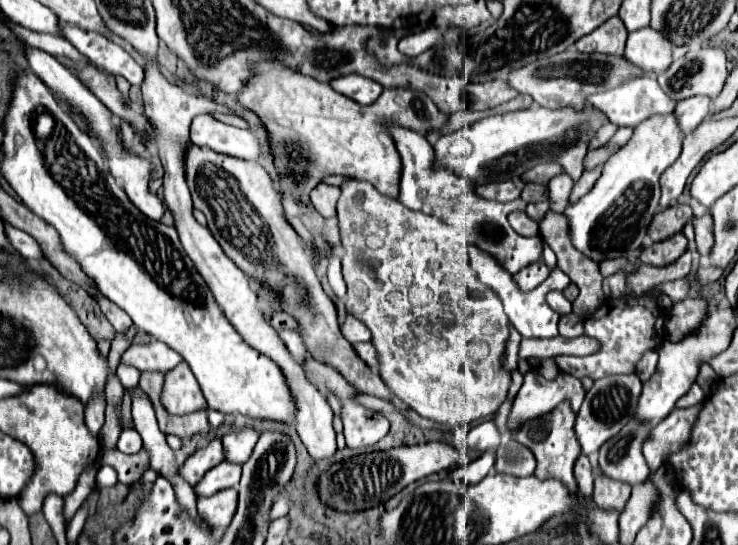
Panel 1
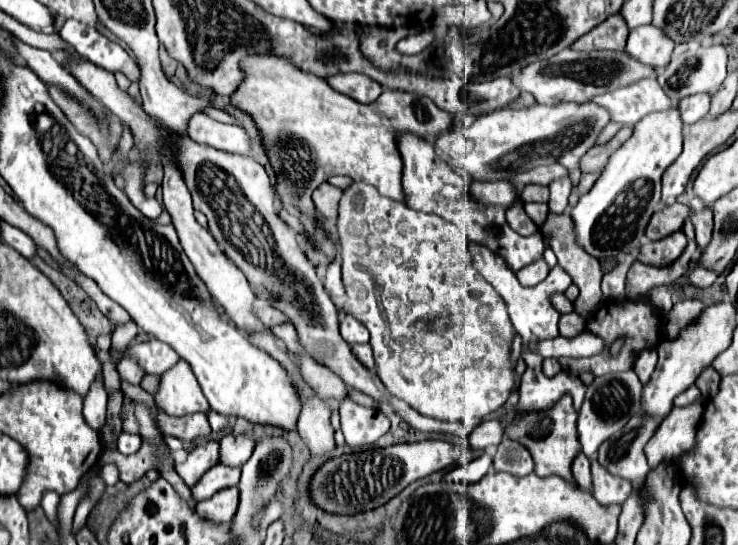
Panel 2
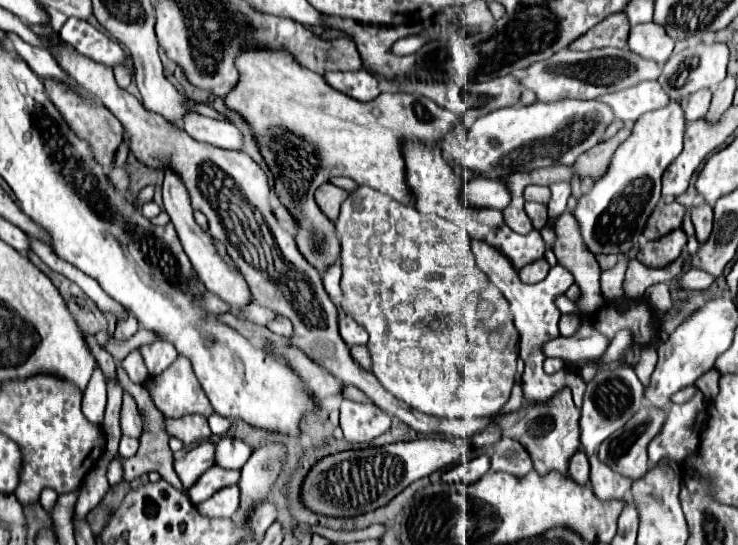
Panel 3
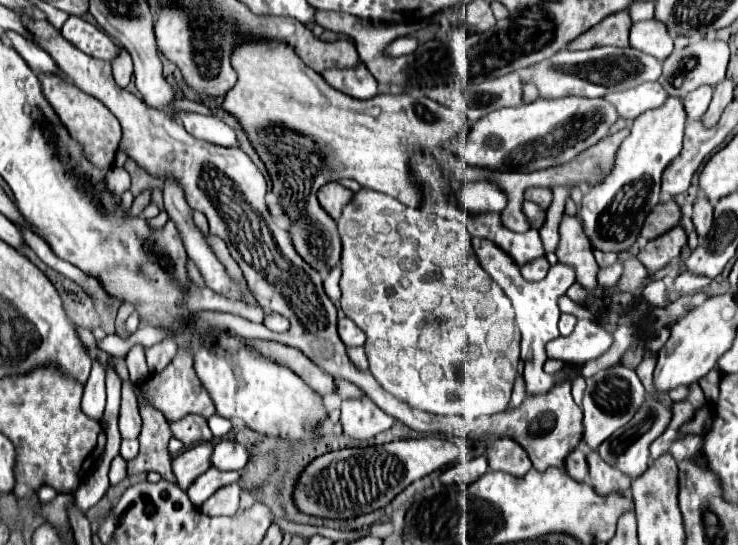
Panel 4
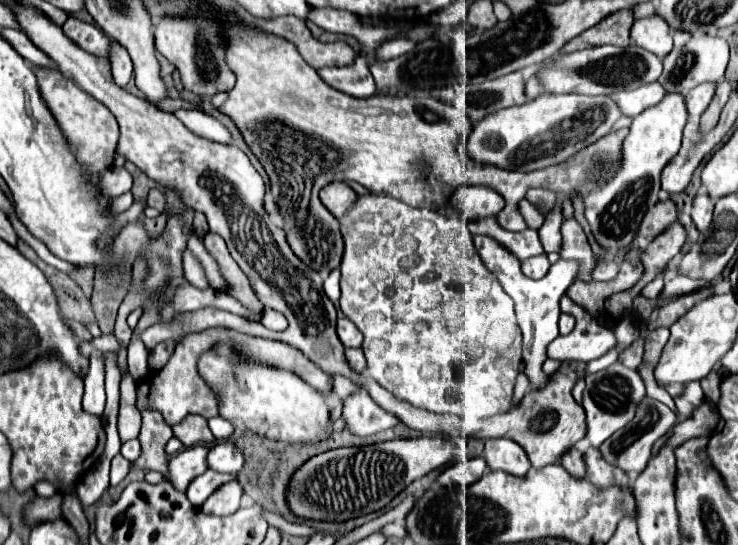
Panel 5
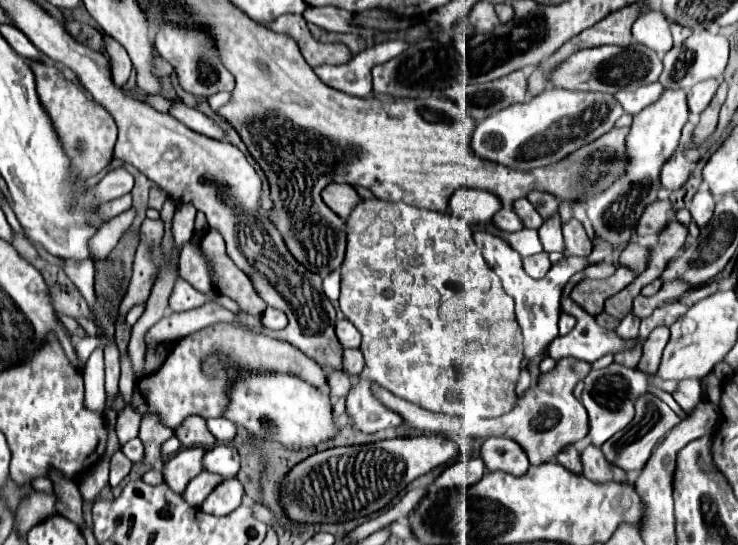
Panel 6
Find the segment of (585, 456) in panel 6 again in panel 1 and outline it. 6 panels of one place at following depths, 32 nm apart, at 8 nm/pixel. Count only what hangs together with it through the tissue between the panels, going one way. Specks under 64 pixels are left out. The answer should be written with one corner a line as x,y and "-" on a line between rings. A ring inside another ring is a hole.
598,466
594,468
594,494
592,494
594,502
604,508
604,510
620,510
624,508
624,504
630,498
630,484
624,484
620,480
612,480
608,478

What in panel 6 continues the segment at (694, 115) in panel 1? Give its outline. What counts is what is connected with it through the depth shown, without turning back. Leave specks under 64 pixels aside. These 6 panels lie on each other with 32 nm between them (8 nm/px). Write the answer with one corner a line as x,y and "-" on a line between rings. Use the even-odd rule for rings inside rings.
702,80
700,84
692,86
688,92
688,108
692,114
700,114
712,100
720,86
720,80

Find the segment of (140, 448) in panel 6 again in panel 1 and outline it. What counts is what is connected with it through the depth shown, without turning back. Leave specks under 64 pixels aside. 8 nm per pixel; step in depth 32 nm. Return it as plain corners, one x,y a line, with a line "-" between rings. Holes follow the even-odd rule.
124,428
122,434
120,434
120,440
118,440
116,448
120,452
124,452
124,454
136,454
142,448
142,438
140,438
140,434
136,430

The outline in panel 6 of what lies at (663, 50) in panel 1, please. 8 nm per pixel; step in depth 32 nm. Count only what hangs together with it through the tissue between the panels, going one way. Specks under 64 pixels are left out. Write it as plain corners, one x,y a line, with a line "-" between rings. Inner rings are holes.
660,10
642,14
632,26
632,36
634,36
634,42
644,44
660,54
664,54
672,48
670,22
664,18
664,14

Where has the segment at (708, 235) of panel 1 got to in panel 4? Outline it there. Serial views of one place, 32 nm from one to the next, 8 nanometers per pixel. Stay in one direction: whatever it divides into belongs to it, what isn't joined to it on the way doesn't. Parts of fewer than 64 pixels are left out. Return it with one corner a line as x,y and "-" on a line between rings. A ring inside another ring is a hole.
698,198
694,202
694,212
692,212
692,222
696,226
696,232
700,236
706,236
710,232
712,226
712,204
708,202
708,198

